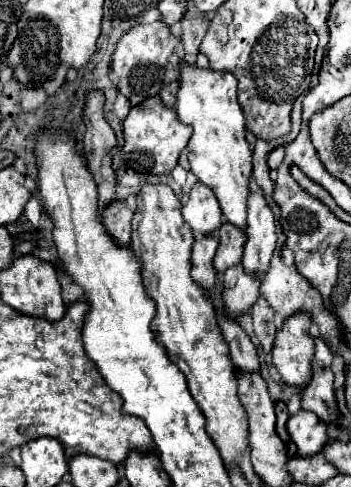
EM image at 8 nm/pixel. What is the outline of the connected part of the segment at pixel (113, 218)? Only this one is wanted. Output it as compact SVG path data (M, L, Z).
M112 201L102 211L102 225L118 245L130 243L130 221L132 221L132 211L126 207L126 201Z

